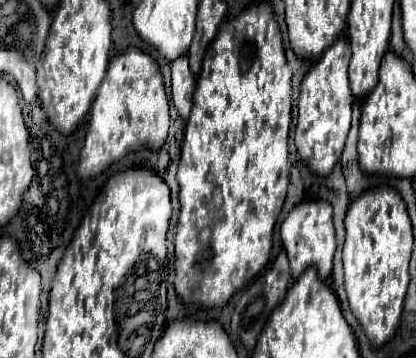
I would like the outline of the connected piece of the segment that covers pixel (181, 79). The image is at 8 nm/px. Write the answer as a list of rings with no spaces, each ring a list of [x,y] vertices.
[[[178,57],[172,63],[172,101],[178,115],[186,121],[192,109],[192,93],[194,93],[194,75],[188,67],[186,57]]]

